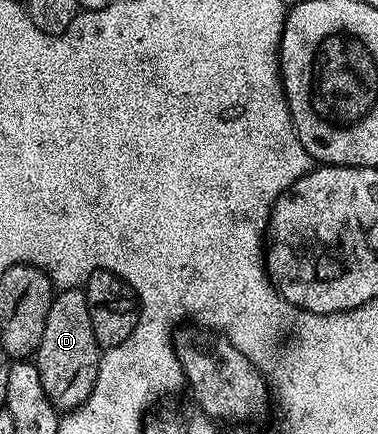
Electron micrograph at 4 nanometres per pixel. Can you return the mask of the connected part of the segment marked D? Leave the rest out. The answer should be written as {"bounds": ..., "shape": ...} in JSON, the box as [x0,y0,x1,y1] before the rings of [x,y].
{"bounds":[34,289,101,412],"shape":[[[61,289],[52,299],[42,340],[34,353],[34,363],[43,389],[57,411],[69,412],[84,404],[97,380],[101,351],[94,336],[89,302],[83,289]]]}

